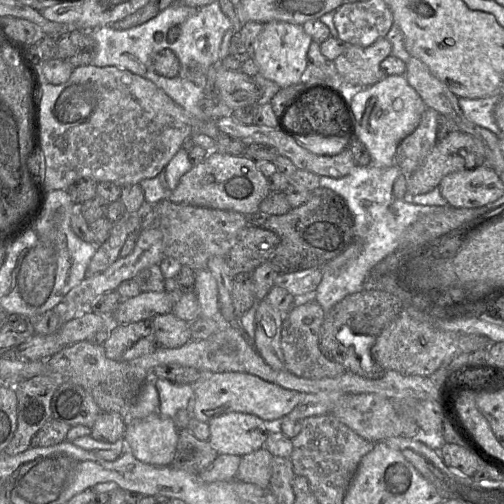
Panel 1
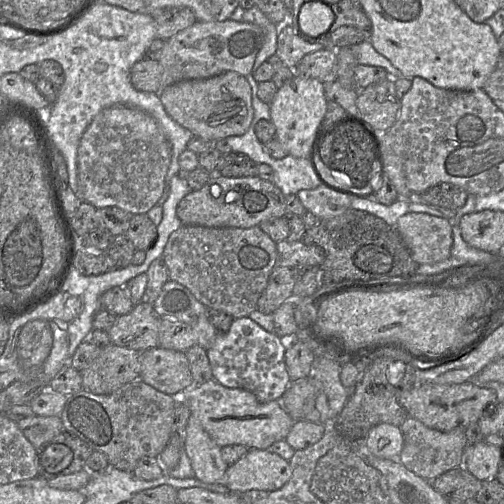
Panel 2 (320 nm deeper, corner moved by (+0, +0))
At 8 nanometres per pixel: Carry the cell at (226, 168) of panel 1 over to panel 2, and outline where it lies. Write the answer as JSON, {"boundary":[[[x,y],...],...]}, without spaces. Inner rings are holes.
{"boundary":[[[210,174],[209,181],[200,190],[190,191],[177,207],[177,216],[182,225],[209,228],[251,228],[285,214],[285,196],[281,190],[258,176],[224,177]]]}

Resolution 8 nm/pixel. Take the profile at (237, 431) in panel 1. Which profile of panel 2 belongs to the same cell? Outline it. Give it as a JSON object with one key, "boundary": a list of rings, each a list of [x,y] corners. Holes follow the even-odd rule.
{"boundary":[[[249,448],[246,455],[228,465],[221,484],[238,494],[251,490],[275,491],[282,488],[291,475],[287,460],[269,449]]]}

